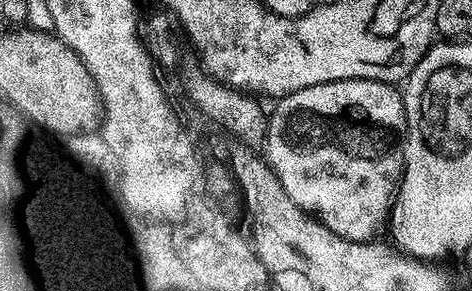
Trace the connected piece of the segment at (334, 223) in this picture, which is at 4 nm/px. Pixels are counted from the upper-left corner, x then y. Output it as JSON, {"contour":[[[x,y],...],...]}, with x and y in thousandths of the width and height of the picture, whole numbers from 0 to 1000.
{"contour":[[[714,275],[712,282],[686,282],[669,296],[653,296],[644,309],[627,309],[619,323],[595,333],[589,357],[568,399],[564,433],[564,478],[559,485],[559,546],[570,564],[572,581],[589,605],[589,622],[602,639],[606,674],[640,718],[642,729],[680,759],[691,797],[710,797],[720,818],[731,825],[763,825],[784,832],[809,784],[809,766],[820,766],[831,729],[831,704],[839,684],[839,649],[852,615],[852,515],[856,505],[856,471],[860,464],[860,368],[852,347],[852,316],[833,285],[814,275]]]}

